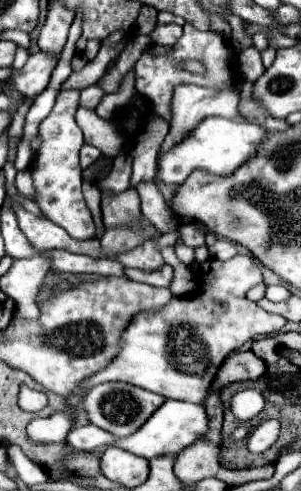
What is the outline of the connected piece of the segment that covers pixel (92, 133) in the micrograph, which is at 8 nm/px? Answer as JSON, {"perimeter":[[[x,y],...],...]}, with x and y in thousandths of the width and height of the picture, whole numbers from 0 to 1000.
{"perimeter":[[[266,218],[252,226],[252,251],[279,271],[279,291],[326,299],[339,316],[392,320],[412,308],[419,283],[399,275],[399,267],[379,259],[372,246],[332,242],[319,226]]]}

